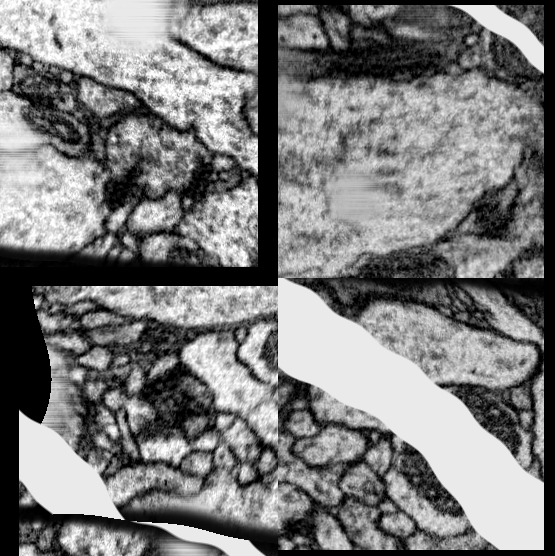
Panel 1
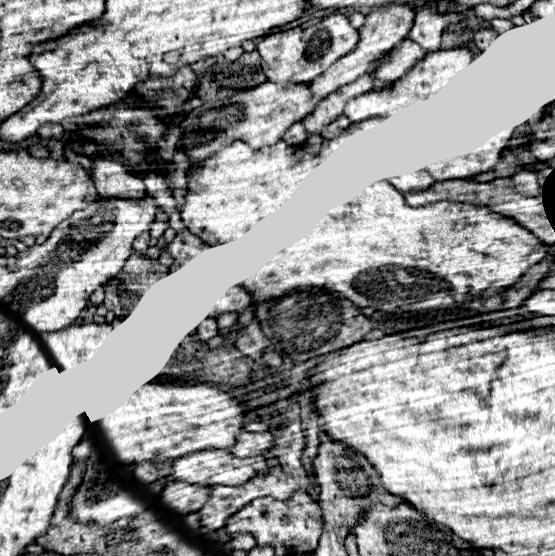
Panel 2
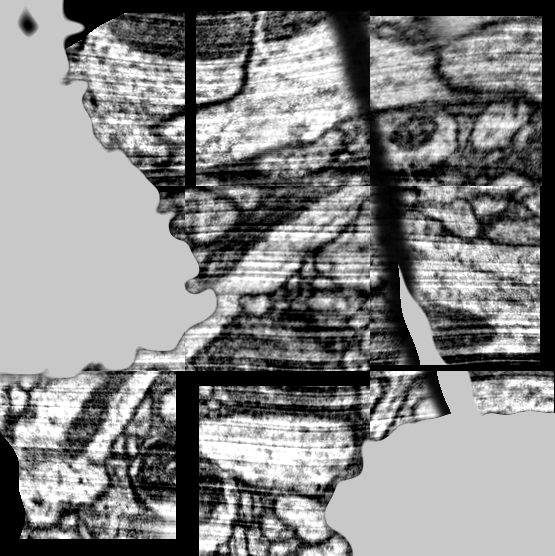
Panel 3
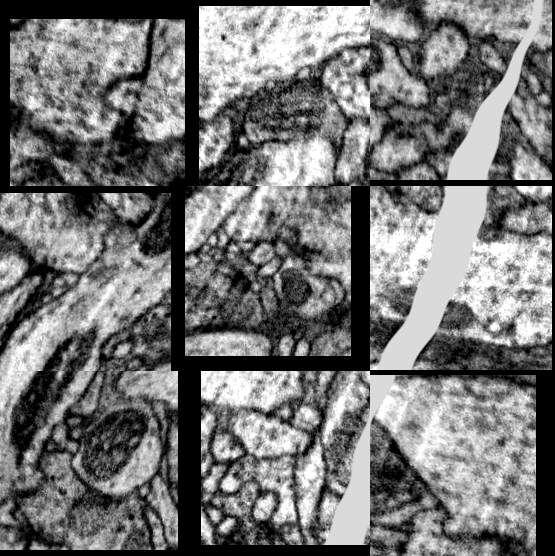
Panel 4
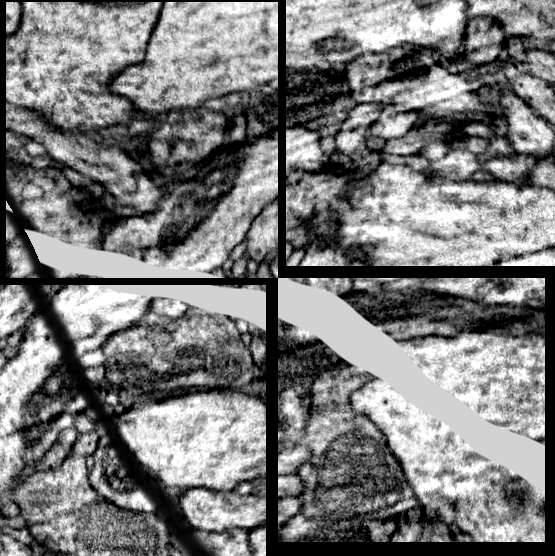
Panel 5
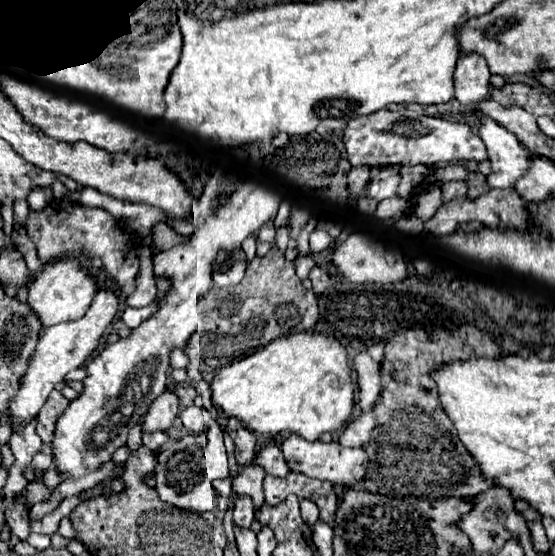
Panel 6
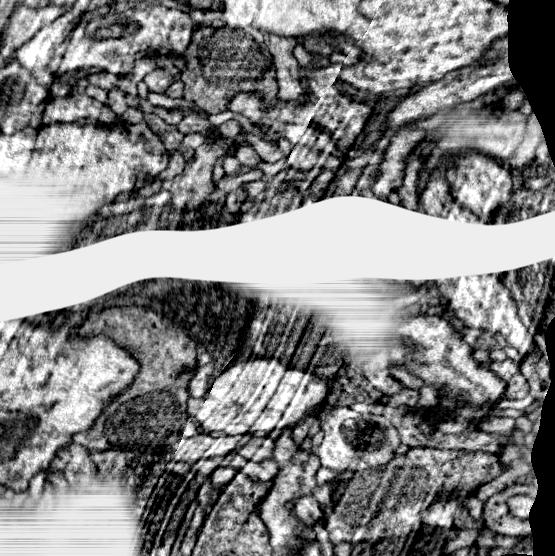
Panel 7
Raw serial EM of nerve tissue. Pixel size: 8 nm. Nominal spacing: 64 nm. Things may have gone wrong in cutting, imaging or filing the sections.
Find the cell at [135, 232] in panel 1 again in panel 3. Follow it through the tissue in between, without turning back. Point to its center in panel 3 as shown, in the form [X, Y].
[210, 218]

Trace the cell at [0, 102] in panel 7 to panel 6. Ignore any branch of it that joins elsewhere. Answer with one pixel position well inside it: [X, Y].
[545, 177]

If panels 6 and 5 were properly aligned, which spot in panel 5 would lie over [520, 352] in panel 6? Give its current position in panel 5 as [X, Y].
[475, 331]

